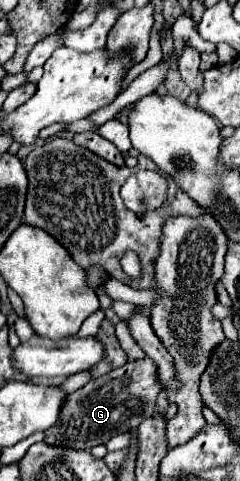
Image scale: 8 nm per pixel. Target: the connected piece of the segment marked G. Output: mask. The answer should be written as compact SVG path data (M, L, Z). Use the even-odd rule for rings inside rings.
M132 360L124 366L90 380L80 390L68 396L64 402L64 410L60 410L60 418L54 426L54 436L46 432L44 442L50 446L64 446L74 450L90 450L98 444L106 444L112 436L122 432L132 432L144 418L154 416L154 402L158 392L162 390L162 382L156 374L156 366L152 360Z

